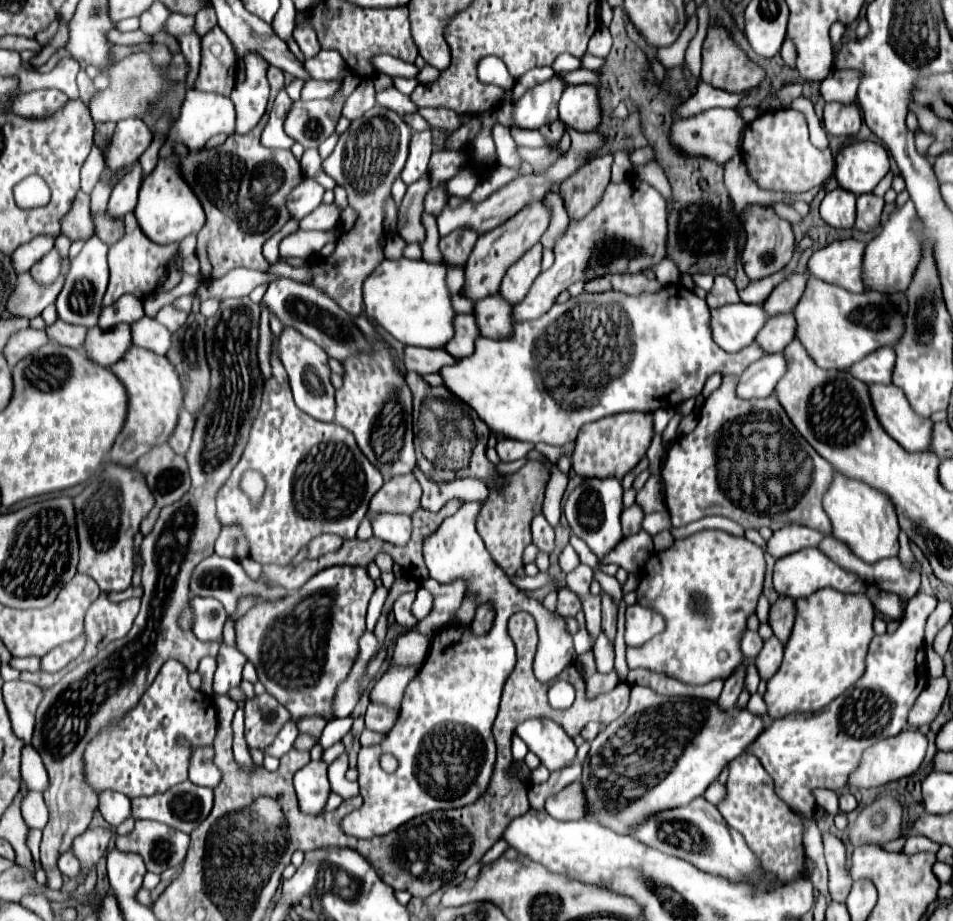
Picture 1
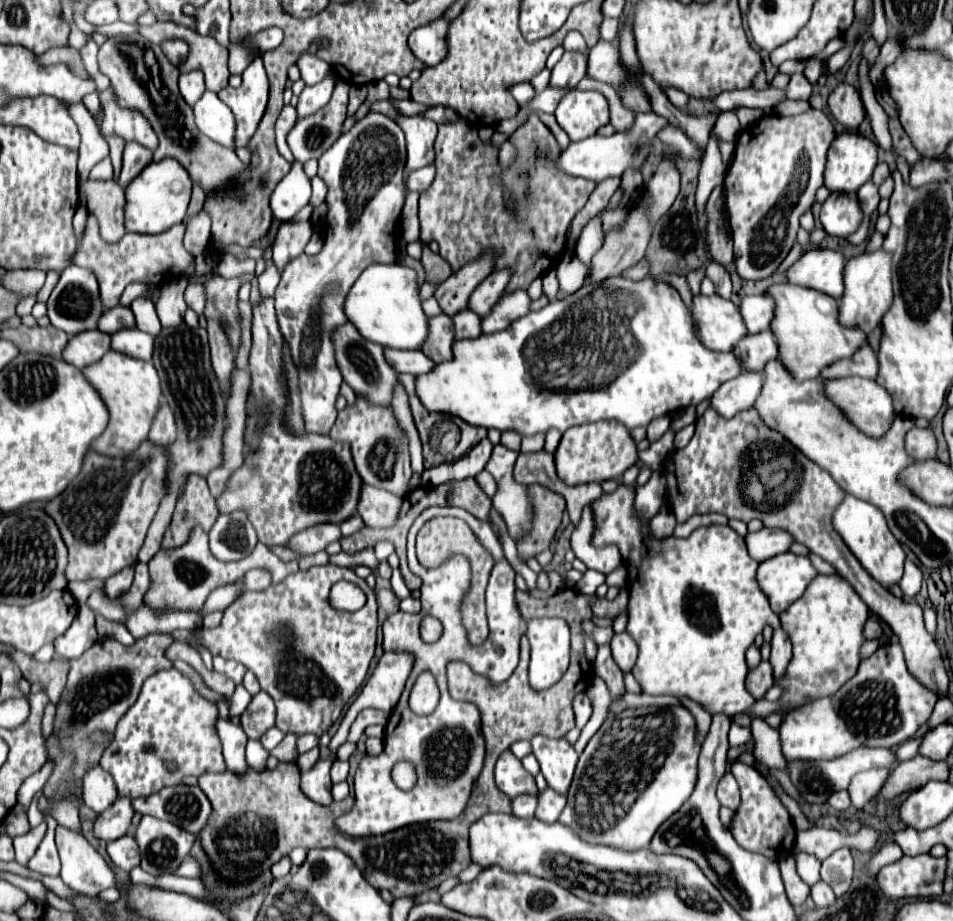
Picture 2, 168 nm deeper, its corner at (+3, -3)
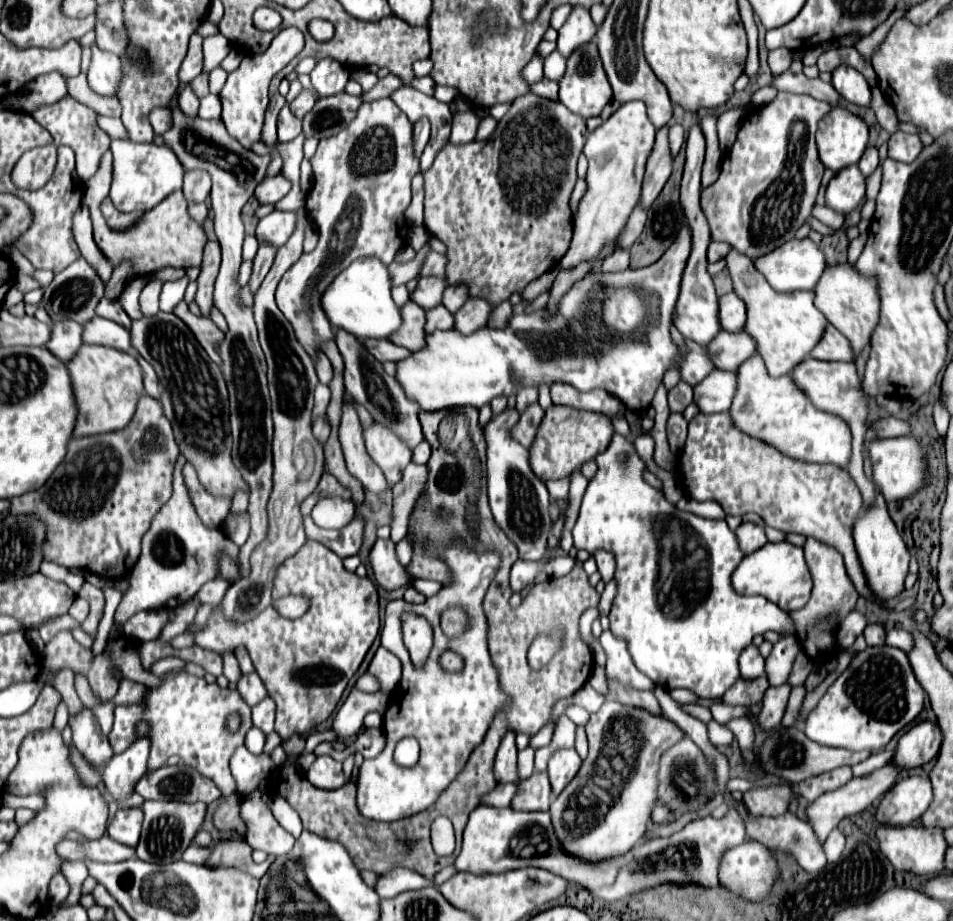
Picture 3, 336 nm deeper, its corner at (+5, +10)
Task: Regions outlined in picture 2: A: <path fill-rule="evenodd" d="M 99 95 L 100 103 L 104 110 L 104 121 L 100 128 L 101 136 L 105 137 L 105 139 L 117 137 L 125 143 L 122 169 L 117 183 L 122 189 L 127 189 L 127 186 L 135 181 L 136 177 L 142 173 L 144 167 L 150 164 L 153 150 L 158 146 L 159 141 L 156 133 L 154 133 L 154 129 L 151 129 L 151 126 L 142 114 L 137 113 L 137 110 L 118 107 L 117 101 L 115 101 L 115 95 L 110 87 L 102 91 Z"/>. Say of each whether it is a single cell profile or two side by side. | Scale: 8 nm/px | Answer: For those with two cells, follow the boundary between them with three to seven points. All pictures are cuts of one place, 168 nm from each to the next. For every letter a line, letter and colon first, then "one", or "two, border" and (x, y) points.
A: two, border (125, 144), (136, 142), (152, 151)

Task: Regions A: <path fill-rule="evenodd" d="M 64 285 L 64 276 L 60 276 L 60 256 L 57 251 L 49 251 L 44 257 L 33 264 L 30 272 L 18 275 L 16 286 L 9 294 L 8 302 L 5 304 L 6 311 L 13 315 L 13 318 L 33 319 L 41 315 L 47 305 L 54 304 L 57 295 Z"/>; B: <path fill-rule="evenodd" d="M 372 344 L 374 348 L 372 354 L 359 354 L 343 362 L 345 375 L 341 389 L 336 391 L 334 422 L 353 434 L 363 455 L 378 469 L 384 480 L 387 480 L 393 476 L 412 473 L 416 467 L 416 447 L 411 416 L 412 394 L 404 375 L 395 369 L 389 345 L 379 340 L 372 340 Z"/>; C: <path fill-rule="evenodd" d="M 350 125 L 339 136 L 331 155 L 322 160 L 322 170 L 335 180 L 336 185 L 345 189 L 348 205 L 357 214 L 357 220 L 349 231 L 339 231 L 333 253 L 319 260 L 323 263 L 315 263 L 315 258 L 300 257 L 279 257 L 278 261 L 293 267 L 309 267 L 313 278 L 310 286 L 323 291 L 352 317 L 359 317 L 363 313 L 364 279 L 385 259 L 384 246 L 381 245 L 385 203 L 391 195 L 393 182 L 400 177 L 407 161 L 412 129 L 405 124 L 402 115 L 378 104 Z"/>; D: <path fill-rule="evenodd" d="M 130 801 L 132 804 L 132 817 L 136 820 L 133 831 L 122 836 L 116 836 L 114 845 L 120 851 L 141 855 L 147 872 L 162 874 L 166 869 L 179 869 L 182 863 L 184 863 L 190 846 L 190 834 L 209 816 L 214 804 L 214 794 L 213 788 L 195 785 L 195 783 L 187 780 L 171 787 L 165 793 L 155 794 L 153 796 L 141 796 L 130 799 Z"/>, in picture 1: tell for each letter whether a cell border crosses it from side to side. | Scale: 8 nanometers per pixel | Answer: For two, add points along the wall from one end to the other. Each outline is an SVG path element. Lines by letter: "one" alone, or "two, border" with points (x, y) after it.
A: two, border (30, 272), (30, 276), (40, 285), (44, 286), (50, 285), (59, 275)
B: one
C: one
D: two, border (136, 820), (141, 818), (156, 820), (189, 834)

